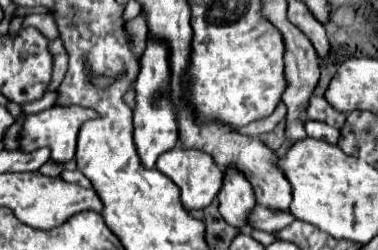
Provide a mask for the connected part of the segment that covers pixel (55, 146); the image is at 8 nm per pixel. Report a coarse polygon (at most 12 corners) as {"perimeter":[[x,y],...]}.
{"perimeter":[[51,107],[27,115],[19,149],[49,147],[51,159],[75,157],[87,107]]}

